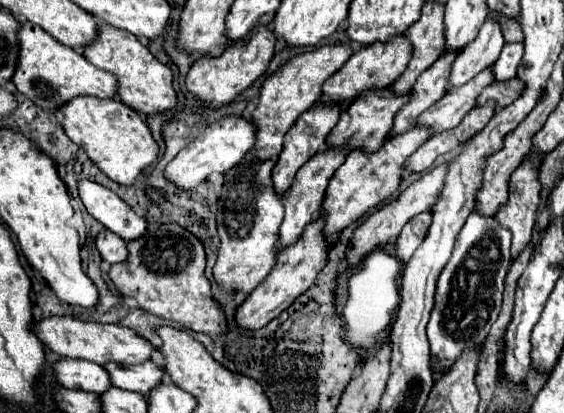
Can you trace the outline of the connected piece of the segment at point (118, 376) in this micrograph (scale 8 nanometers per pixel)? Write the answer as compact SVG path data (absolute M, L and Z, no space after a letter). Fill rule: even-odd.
M145 361L143 365L103 365L111 377L111 383L119 389L135 391L147 395L153 387L157 387L165 375L163 367L153 361Z

